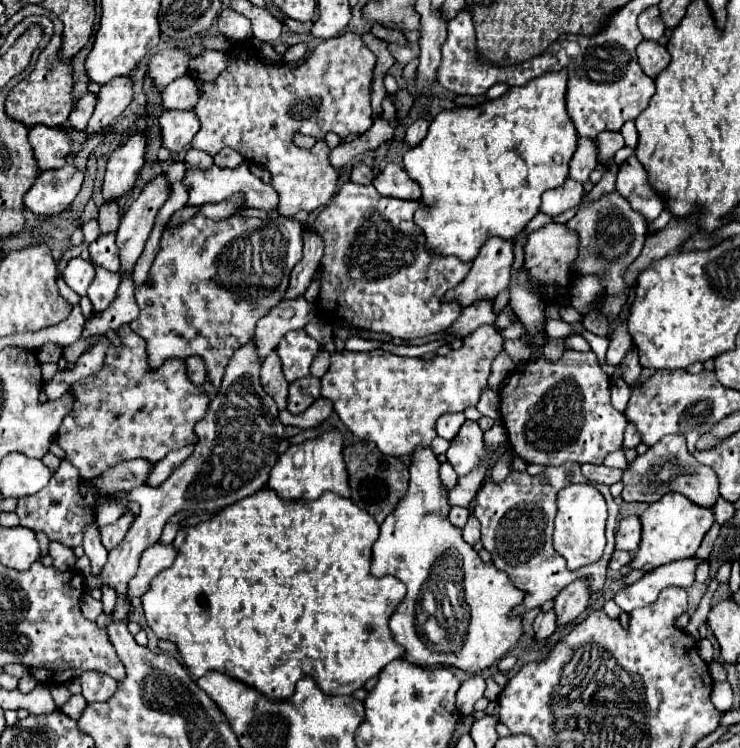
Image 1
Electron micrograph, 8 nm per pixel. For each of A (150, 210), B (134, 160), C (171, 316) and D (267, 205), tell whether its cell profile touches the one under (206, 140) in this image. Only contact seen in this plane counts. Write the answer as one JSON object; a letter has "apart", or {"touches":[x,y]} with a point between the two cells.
{"A":"apart","B":"apart","C":{"touches":[285,216]},"D":{"touches":[278,195]}}

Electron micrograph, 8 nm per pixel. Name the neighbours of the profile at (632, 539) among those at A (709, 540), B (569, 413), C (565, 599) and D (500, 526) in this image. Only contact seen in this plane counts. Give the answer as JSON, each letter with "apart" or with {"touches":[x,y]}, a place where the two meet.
{"A":"apart","B":"apart","C":"apart","D":{"touches":[614,535]}}

